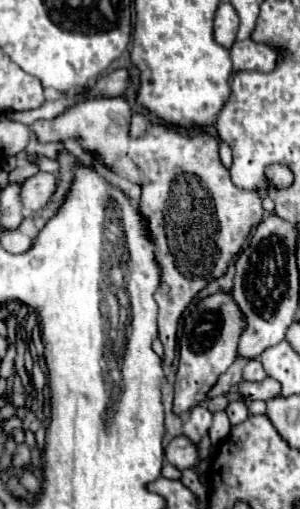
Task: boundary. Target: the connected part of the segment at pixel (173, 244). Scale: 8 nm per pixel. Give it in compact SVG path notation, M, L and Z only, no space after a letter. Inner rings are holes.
M107 98L107 100L83 100L83 104L75 104L75 108L71 108L71 112L65 112L63 116L57 116L55 120L47 122L47 120L37 120L33 124L33 130L37 132L39 140L41 142L63 142L65 138L73 138L83 150L87 152L93 152L95 158L99 162L103 162L107 168L111 168L117 176L123 176L131 182L137 182L141 184L143 188L143 194L141 194L141 212L145 214L145 218L149 220L149 228L155 236L155 244L157 244L157 260L161 264L161 286L159 290L155 292L155 300L157 300L157 306L159 306L159 340L163 342L165 346L165 356L163 356L163 362L171 362L173 356L175 356L175 340L177 340L177 324L179 324L179 318L181 314L187 310L187 306L193 302L193 298L209 284L213 282L215 278L223 276L227 272L227 266L229 262L237 256L237 252L241 250L243 242L247 240L251 228L255 228L261 218L263 218L263 206L261 206L261 196L257 192L249 192L249 190L243 190L243 188L237 188L231 178L229 178L229 170L221 164L221 158L219 158L219 142L217 138L213 138L211 134L207 134L205 130L183 130L183 128L177 128L177 126L163 126L163 124L153 124L147 128L147 132L139 138L131 138L129 136L129 124L131 124L131 116L133 116L133 110L131 110L131 104L125 100L125 98Z

